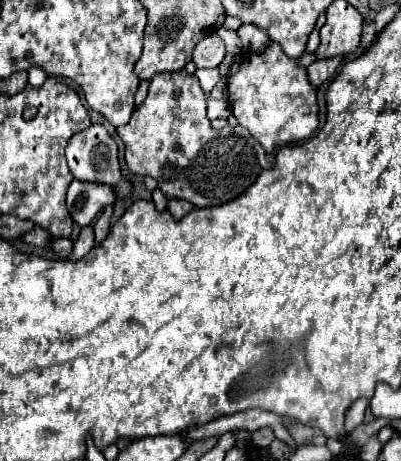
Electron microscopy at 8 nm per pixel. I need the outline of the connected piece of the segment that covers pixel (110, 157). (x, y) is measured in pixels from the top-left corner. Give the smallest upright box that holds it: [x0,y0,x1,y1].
[65,124,131,196]

